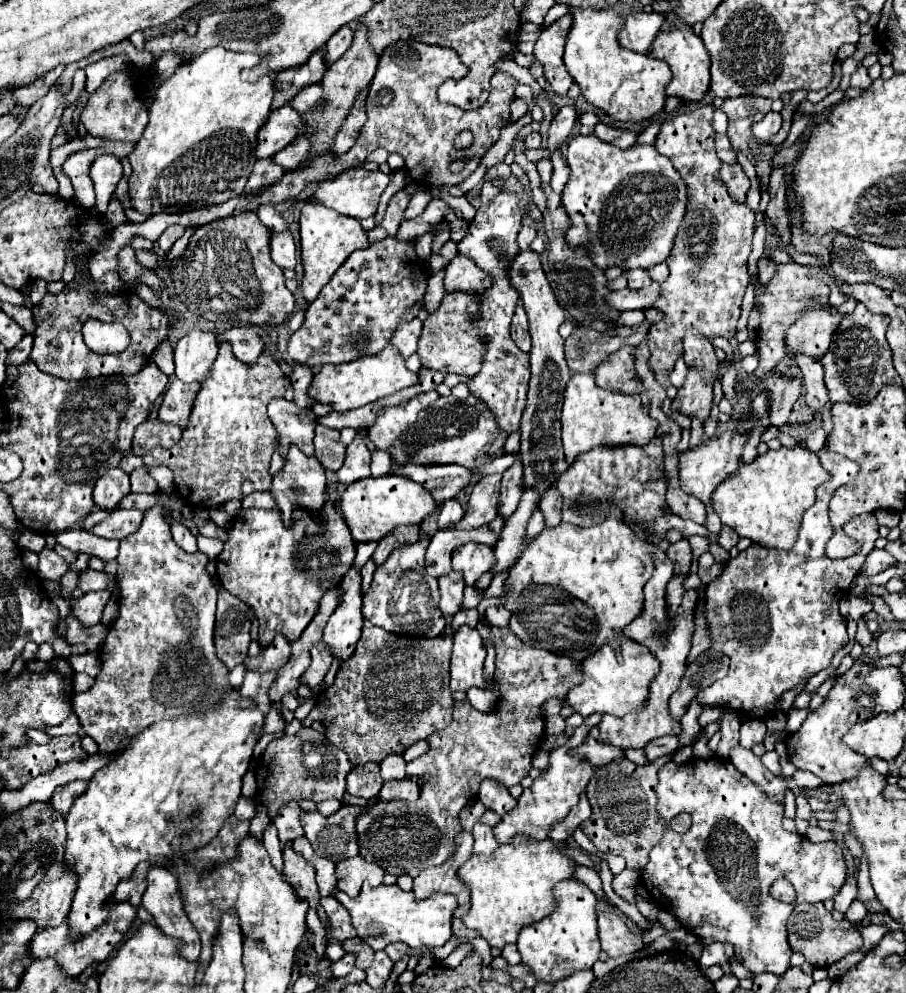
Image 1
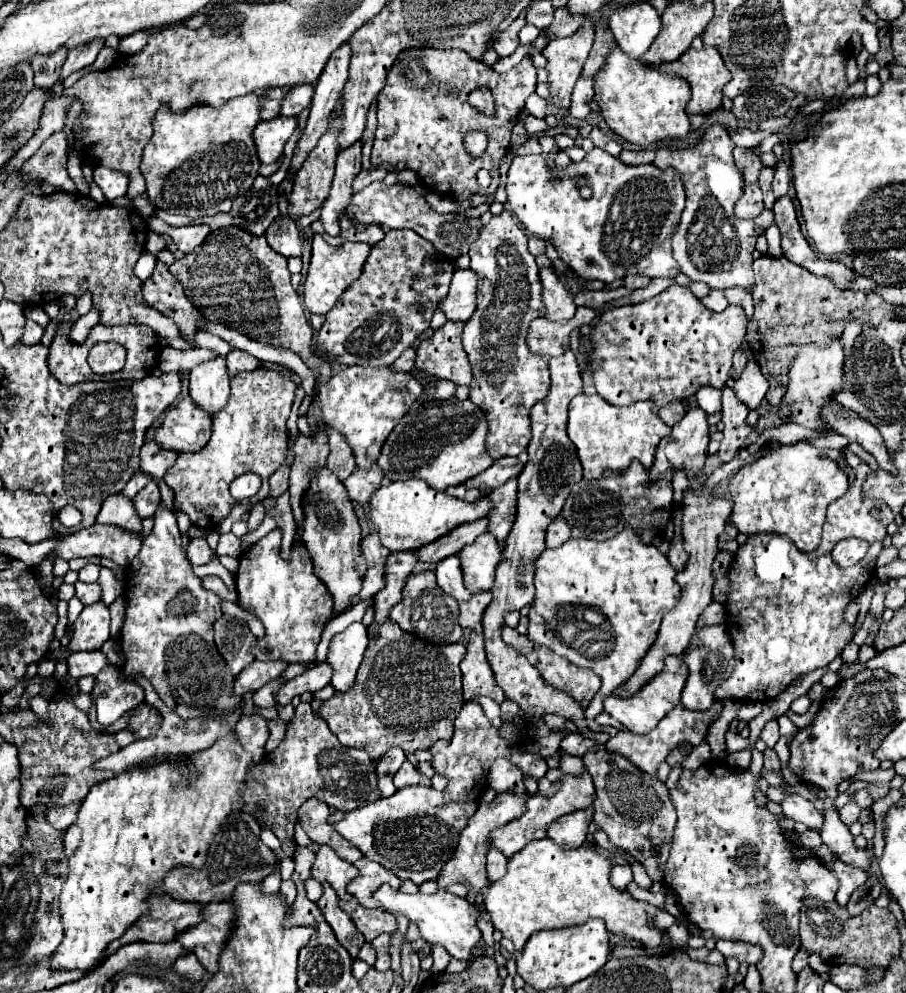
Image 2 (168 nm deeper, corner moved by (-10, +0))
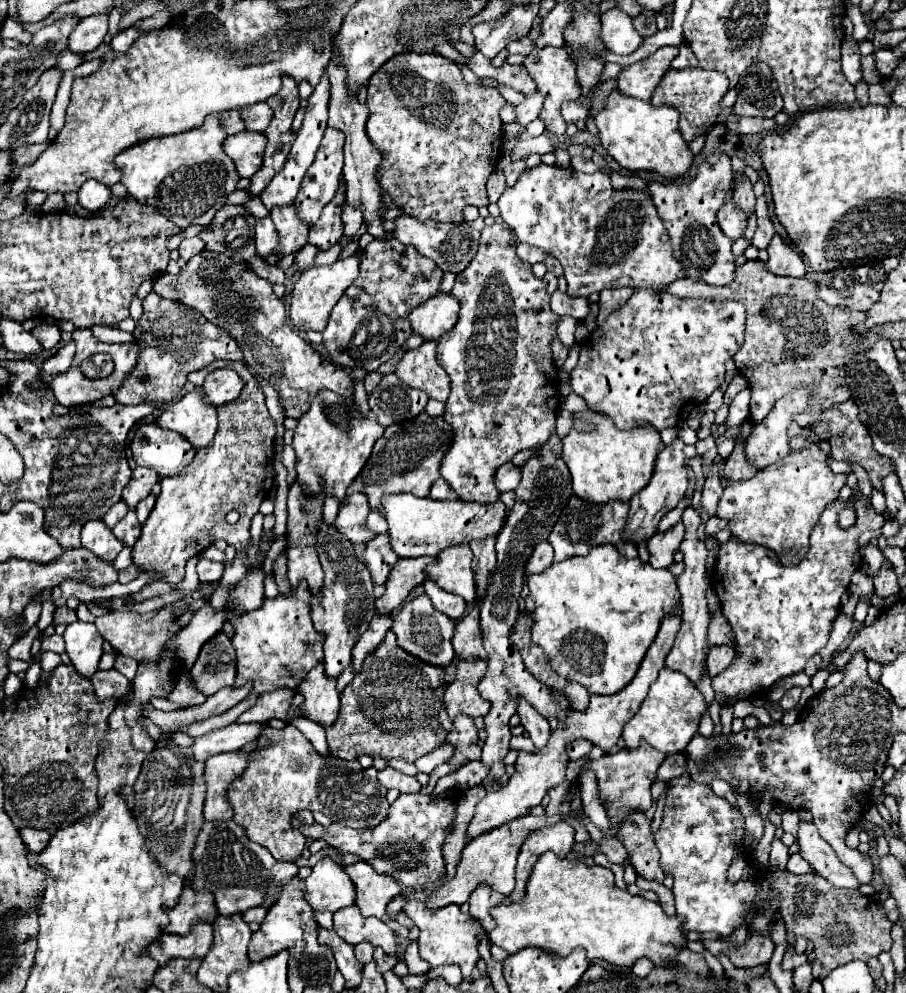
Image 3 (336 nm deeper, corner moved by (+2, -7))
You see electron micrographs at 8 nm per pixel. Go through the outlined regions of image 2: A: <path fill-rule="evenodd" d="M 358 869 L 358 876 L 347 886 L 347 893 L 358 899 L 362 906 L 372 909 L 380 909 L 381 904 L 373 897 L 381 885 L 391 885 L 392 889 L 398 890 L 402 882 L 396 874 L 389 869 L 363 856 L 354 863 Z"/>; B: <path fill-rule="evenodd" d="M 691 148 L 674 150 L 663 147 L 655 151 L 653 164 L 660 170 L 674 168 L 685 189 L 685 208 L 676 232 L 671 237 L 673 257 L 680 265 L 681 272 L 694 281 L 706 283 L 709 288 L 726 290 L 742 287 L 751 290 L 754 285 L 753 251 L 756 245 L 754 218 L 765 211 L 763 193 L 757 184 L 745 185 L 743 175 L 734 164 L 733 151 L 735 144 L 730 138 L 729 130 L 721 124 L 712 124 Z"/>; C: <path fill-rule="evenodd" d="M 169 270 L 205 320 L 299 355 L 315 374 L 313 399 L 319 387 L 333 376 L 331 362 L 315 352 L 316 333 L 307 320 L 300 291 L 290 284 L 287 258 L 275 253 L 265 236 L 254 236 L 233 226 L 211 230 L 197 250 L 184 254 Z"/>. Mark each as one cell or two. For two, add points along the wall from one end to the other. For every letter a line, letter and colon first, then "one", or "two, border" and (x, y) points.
A: one
B: two, border (745, 185), (742, 188), (742, 194), (735, 203), (733, 212), (737, 217), (753, 220)
C: one

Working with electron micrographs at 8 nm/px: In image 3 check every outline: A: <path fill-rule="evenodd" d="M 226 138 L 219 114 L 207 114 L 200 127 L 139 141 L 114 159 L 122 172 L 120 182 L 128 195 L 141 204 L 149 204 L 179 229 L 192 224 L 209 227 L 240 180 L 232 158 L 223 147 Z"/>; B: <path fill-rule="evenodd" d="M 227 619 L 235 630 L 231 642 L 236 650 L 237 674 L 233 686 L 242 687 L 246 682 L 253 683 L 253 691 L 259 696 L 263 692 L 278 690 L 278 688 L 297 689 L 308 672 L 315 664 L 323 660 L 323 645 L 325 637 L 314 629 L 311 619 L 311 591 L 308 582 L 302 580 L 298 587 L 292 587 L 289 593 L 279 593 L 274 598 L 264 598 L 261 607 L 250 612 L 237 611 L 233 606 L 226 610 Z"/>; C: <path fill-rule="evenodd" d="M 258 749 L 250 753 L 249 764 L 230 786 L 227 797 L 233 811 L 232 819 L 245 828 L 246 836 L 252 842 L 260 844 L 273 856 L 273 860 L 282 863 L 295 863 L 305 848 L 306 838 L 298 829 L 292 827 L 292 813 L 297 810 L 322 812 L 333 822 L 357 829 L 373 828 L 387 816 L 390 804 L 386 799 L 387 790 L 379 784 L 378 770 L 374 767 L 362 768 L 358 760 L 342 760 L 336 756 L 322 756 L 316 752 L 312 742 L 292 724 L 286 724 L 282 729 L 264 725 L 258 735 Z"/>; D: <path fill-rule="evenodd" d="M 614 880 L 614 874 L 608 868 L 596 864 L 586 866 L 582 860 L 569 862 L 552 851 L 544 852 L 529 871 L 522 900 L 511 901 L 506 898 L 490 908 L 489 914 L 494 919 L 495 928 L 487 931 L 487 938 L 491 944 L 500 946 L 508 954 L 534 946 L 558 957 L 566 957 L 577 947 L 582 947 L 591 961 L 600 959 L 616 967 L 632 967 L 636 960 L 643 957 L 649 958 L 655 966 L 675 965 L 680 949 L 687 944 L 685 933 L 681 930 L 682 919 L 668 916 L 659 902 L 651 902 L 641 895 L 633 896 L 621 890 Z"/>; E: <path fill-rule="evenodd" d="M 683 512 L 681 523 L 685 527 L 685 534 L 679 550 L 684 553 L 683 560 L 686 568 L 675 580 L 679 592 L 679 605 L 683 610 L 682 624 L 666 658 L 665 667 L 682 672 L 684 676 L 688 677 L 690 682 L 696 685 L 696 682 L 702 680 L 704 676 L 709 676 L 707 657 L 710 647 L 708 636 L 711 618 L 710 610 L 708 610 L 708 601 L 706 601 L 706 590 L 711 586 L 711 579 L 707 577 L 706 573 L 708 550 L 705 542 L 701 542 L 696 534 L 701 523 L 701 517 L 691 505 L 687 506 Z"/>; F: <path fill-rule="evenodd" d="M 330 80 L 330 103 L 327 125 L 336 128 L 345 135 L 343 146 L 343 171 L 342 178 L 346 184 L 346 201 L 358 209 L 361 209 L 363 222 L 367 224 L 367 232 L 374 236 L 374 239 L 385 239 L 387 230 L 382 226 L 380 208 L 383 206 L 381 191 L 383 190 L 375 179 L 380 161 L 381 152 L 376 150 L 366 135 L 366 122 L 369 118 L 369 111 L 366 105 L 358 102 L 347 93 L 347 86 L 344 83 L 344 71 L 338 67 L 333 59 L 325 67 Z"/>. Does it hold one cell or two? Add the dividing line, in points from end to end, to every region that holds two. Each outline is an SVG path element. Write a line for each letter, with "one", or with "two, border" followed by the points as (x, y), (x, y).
A: one
B: one
C: one
D: one
E: one
F: one

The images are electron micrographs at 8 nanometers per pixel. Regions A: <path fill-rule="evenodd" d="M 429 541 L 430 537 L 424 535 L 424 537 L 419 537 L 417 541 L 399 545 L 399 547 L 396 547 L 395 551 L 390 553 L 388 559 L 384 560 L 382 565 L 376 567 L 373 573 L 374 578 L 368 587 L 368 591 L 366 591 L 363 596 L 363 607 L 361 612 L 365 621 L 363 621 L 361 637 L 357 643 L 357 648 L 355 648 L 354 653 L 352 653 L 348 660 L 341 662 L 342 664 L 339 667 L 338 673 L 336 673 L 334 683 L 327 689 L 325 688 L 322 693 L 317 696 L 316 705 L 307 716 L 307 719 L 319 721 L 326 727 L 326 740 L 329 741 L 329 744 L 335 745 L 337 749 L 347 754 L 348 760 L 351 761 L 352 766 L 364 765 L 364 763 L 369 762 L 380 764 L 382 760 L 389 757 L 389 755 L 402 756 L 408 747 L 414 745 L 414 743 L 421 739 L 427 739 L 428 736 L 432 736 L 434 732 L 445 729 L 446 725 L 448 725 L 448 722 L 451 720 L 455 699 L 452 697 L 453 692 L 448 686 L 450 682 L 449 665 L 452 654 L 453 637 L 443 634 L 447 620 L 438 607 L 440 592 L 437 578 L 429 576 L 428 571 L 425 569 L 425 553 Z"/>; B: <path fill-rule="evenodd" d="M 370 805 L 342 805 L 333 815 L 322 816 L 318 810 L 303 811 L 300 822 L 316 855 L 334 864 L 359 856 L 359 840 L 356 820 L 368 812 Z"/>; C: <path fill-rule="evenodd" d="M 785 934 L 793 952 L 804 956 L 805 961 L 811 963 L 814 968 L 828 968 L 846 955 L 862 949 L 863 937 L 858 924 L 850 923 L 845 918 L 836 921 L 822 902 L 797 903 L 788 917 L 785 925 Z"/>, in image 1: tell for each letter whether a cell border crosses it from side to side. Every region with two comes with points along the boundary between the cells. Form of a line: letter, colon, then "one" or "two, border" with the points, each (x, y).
A: two, border (365, 620), (390, 632), (404, 635), (435, 637), (442, 634)
B: one
C: one

